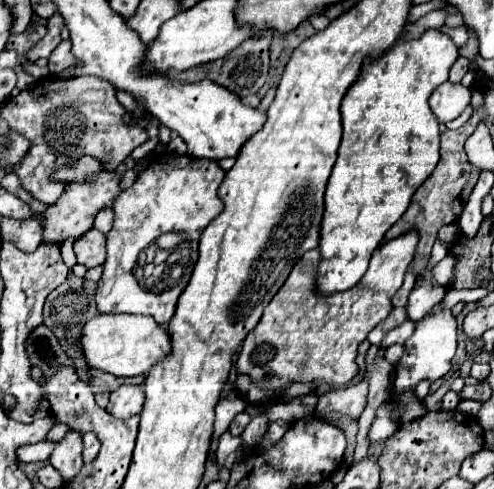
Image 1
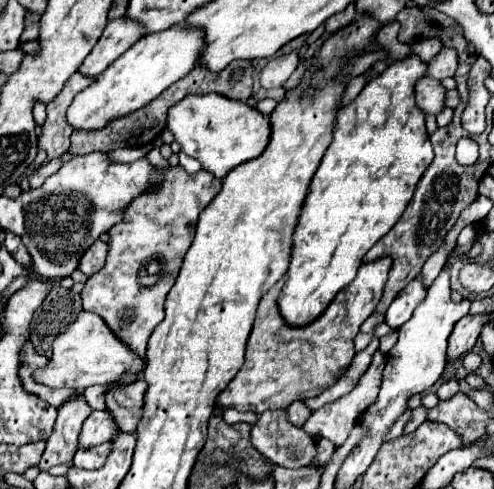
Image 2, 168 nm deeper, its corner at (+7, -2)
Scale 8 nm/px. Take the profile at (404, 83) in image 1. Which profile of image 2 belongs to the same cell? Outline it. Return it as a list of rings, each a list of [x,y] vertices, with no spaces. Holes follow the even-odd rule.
[[[412,54],[402,62],[394,62],[378,78],[370,80],[358,98],[338,112],[330,146],[312,176],[300,220],[296,222],[296,232],[292,234],[288,278],[278,296],[280,316],[288,326],[302,328],[328,308],[334,296],[354,280],[364,254],[390,232],[412,200],[416,184],[434,156],[424,124],[424,112],[414,102],[414,84],[422,76],[426,76],[426,62]]]

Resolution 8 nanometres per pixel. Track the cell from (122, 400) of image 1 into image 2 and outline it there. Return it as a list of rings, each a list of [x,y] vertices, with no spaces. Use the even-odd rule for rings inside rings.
[[[94,410],[82,426],[78,448],[94,448],[96,444],[110,442],[114,428],[116,428],[116,422],[108,410],[106,412]]]

